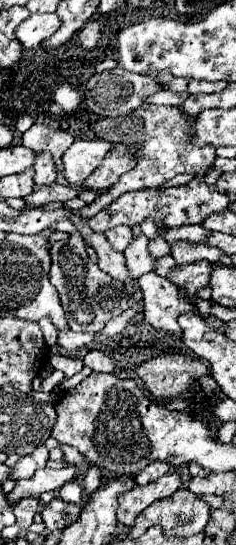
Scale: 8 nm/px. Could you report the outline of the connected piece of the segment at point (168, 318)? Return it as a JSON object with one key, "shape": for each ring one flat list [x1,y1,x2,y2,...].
{"shape":[[146,273,140,279,140,289,144,293,144,319,148,325,162,333,182,337,182,329,178,325,178,317,186,311,196,311,206,319,192,303,188,303,168,279,158,277,156,273]]}

